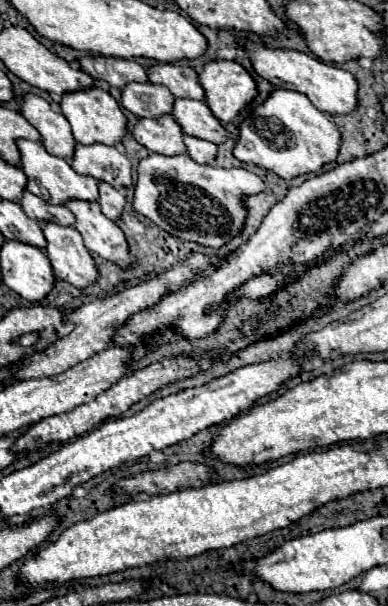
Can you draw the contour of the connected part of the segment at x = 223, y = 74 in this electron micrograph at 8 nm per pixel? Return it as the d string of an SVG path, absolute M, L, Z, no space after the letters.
M212 60L198 74L206 104L220 122L230 122L254 96L256 82L232 60Z

